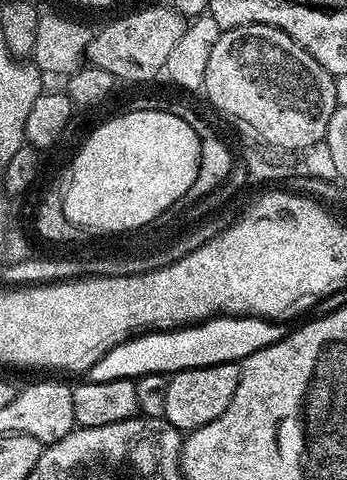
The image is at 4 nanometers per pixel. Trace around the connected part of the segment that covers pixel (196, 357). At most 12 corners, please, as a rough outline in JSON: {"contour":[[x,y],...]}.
{"contour":[[282,322],[210,324],[110,350],[110,382],[237,363],[288,335]]}

